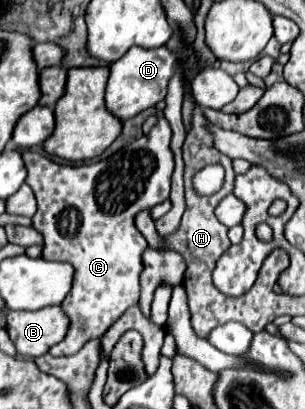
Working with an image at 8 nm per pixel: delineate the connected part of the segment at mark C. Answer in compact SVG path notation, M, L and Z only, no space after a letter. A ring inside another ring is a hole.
M159 116L159 122L147 136L99 162L65 166L43 154L23 150L21 156L27 168L25 182L37 198L33 226L45 236L41 258L69 262L75 268L73 288L61 304L69 318L69 330L49 354L71 356L79 352L87 340L101 338L129 306L139 302L143 252L149 244L135 230L135 216L169 198L173 172L169 142L169 122Z

